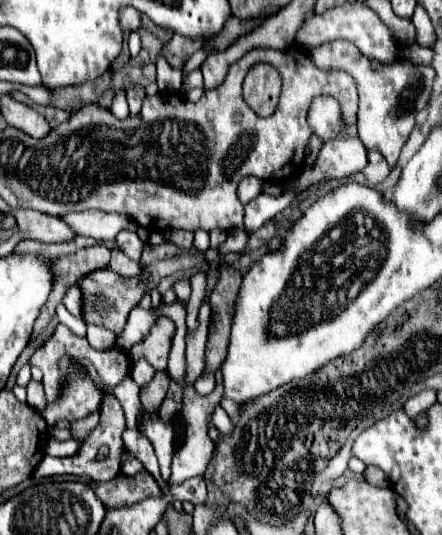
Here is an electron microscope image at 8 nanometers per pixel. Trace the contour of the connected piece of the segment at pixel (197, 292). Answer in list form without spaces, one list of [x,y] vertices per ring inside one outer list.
[[[200,270],[200,272],[196,272],[192,278],[190,278],[190,282],[192,282],[192,296],[190,296],[190,300],[188,300],[188,316],[186,316],[186,326],[196,326],[196,316],[198,316],[198,308],[200,308],[200,304],[202,304],[202,300],[204,300],[204,288],[206,288],[206,272],[204,270]]]

